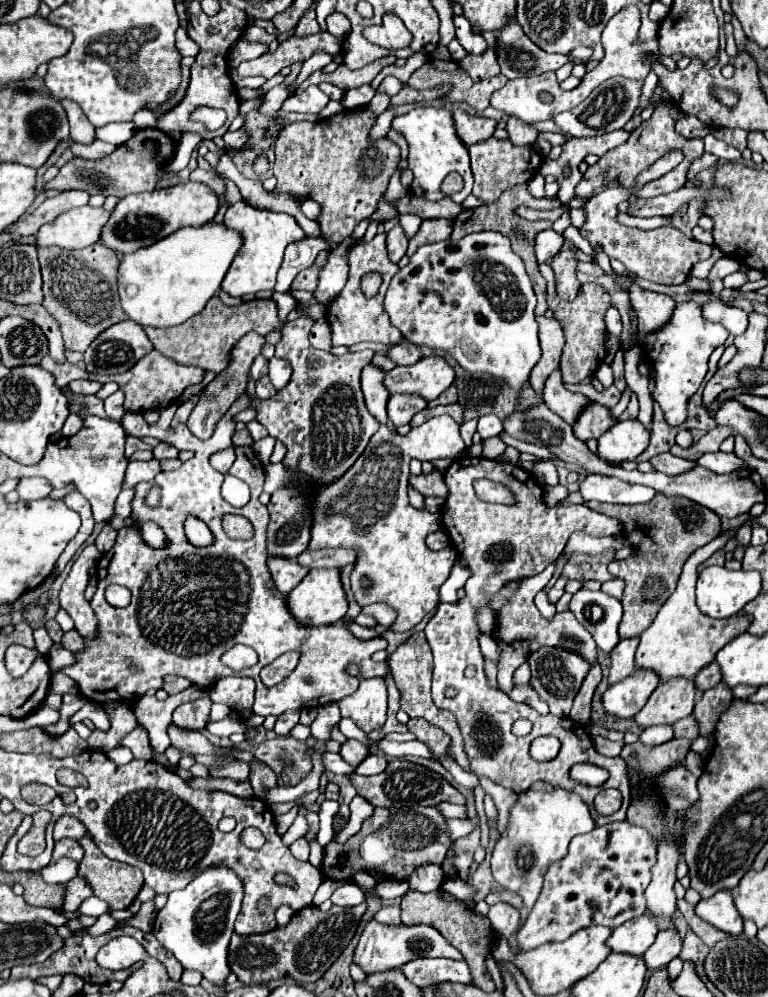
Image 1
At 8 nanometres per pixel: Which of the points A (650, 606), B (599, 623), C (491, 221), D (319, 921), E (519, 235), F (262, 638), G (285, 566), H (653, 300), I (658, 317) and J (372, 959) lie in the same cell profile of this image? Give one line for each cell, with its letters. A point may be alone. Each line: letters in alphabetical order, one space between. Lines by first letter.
A
B
C E
D
F
G
H I
J

